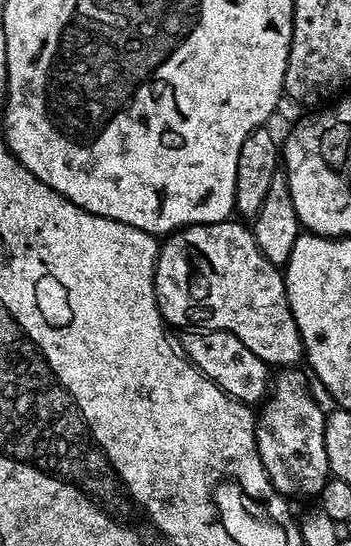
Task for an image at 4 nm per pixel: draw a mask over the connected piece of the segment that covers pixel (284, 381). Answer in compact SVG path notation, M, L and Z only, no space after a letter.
M283 367L276 373L279 374L276 377L274 374L255 419L257 455L265 467L265 475L269 475L269 483L273 483L284 499L315 499L325 487L331 472L329 455L325 451L325 409L315 402L311 394L312 382L302 368Z

